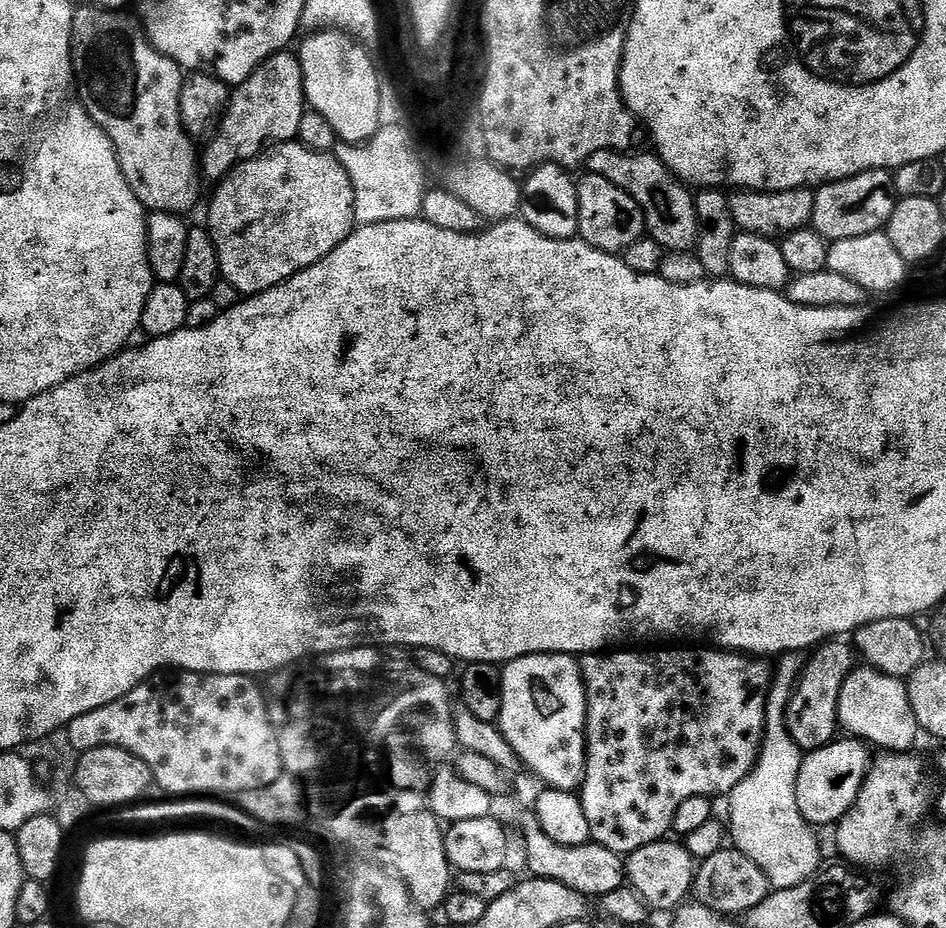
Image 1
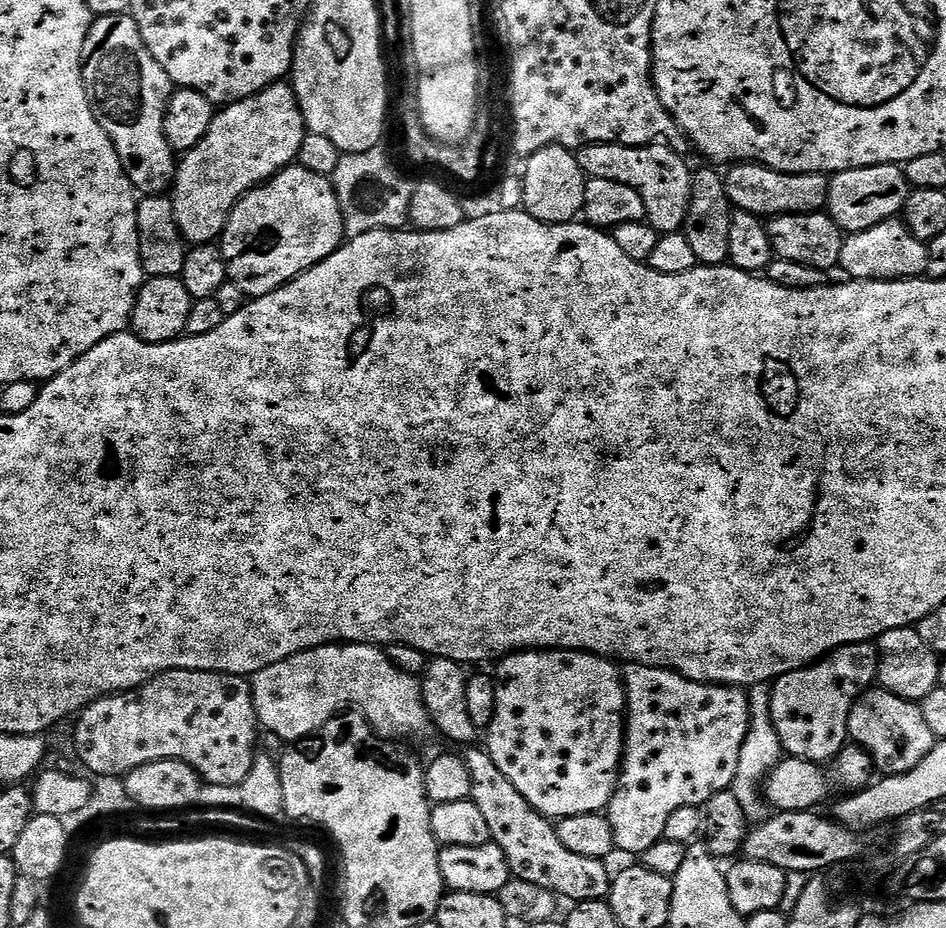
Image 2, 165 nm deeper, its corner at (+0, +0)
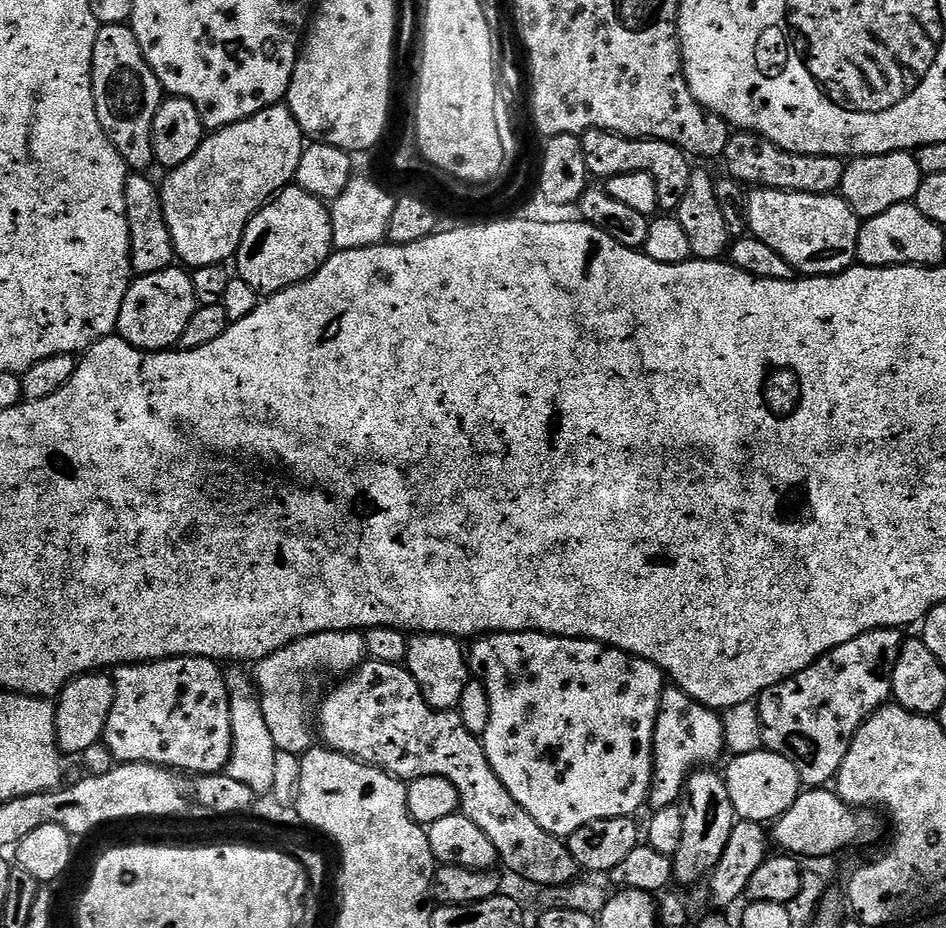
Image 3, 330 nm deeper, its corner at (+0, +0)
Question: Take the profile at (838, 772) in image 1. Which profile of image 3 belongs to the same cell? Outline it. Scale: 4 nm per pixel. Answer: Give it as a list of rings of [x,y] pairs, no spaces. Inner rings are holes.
[[[761,750],[732,756],[729,761],[728,769],[723,769],[722,775],[730,790],[730,802],[734,802],[734,810],[739,819],[767,825],[779,820],[800,797],[802,785],[798,770],[794,770],[794,762],[782,758],[782,754]]]

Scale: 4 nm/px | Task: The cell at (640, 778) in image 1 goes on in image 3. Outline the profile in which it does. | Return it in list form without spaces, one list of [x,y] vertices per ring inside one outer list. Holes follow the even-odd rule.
[[[675,686],[665,687],[660,699],[652,743],[652,789],[648,804],[665,808],[681,799],[684,785],[697,770],[707,769],[720,755],[725,755],[724,721],[714,708],[700,704]]]

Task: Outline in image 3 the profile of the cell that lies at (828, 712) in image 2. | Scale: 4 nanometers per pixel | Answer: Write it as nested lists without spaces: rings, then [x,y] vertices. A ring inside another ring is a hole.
[[[875,628],[819,656],[806,670],[760,693],[763,747],[794,762],[801,785],[809,789],[831,785],[854,734],[872,713],[893,699],[892,679],[901,643],[897,629]]]

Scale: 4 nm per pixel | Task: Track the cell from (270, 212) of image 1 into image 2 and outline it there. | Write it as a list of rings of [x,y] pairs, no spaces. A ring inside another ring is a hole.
[[[289,166],[273,176],[268,183],[247,192],[236,203],[218,246],[226,258],[229,280],[242,289],[245,297],[255,298],[276,292],[283,284],[298,279],[303,272],[309,272],[315,264],[321,264],[338,251],[345,240],[344,215],[331,179],[322,174],[314,174],[314,170]]]

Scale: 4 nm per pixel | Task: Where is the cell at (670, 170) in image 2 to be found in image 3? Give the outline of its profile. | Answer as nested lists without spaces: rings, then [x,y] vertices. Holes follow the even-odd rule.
[[[597,128],[585,132],[580,137],[580,142],[586,166],[593,177],[607,178],[631,172],[650,174],[658,186],[660,208],[665,213],[675,213],[676,207],[682,202],[682,198],[686,194],[688,183],[694,171],[693,165],[688,165],[690,163],[689,157],[680,149],[661,140],[635,140],[629,136],[603,132]]]

